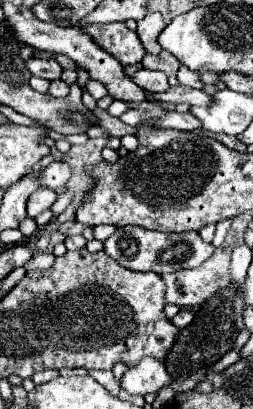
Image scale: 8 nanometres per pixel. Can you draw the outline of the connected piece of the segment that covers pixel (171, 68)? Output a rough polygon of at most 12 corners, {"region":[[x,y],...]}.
{"region":[[171,52],[145,54],[143,68],[175,76],[183,64]]}

